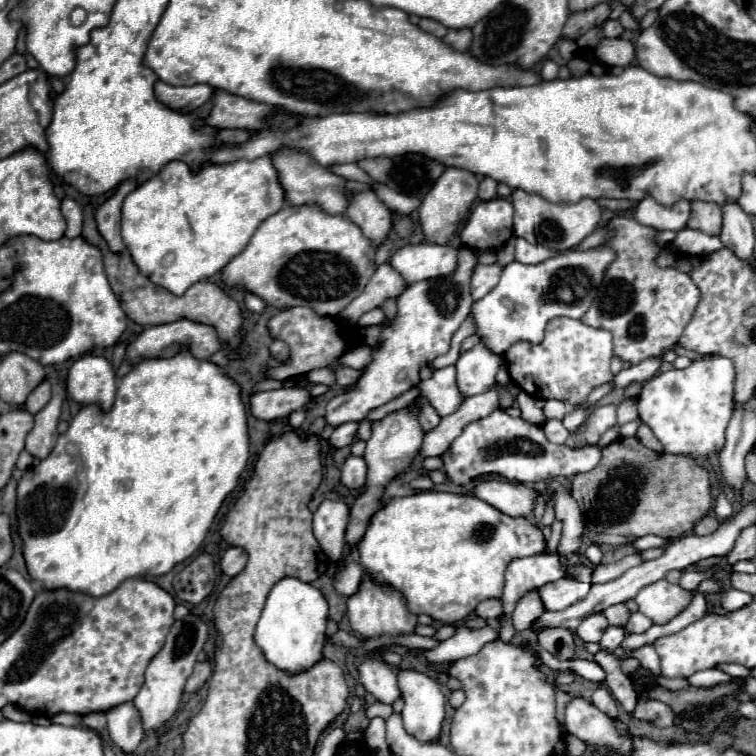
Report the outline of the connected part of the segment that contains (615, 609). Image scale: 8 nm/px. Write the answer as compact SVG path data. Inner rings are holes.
M623 603L611 605L611 607L607 607L607 609L599 611L599 613L607 617L609 625L627 625L627 619L629 619L629 615L631 615Z

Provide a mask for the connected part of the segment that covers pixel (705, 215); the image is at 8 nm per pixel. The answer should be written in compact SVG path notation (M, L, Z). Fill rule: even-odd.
M693 201L691 203L691 219L687 227L699 229L709 235L719 235L721 231L721 207L709 201Z

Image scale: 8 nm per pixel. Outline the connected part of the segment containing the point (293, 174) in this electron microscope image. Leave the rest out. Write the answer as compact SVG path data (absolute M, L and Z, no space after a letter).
M281 149L275 155L273 165L279 173L279 183L285 191L285 201L289 205L315 205L321 211L325 211L327 215L341 215L349 207L353 193L345 187L347 179L331 173L325 167L319 167L309 155L295 153L289 149Z

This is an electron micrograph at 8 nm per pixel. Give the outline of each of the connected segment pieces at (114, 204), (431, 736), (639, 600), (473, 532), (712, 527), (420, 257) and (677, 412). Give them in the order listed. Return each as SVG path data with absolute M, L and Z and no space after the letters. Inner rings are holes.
M121 183L119 189L115 191L115 195L109 197L95 213L97 231L107 241L109 251L113 251L113 253L123 253L125 251L125 245L121 241L121 235L119 235L121 203L127 197L127 193L131 193L135 187L137 187L137 183Z
M401 669L397 673L397 679L399 679L399 689L401 689L401 695L403 695L403 701L405 701L405 707L403 707L403 713L401 713L405 731L421 743L437 741L439 735L441 735L443 719L445 719L445 695L443 695L439 683L433 681L431 677L423 675L423 673L409 671L409 669Z
M661 579L643 587L637 593L635 603L639 605L641 613L651 617L657 625L663 625L677 617L691 603L691 599L685 589Z
M417 491L407 497L391 497L371 517L369 527L357 543L359 563L377 585L389 585L401 591L407 607L415 615L431 615L435 621L459 623L467 619L475 607L503 593L503 573L513 559L531 557L545 551L541 529L527 519L515 519L473 495L455 495L441 491Z
M707 515L707 517L703 517L703 519L695 525L693 533L699 535L699 537L703 537L703 535L709 535L709 533L717 531L717 527L719 527L719 519L717 519L715 515Z
M405 245L391 257L391 267L395 267L407 283L417 283L433 277L453 275L459 261L459 249L453 245Z
M705 355L687 369L671 369L649 379L637 397L639 417L651 427L665 453L693 459L711 457L725 445L725 429L735 409L733 361L721 355Z

